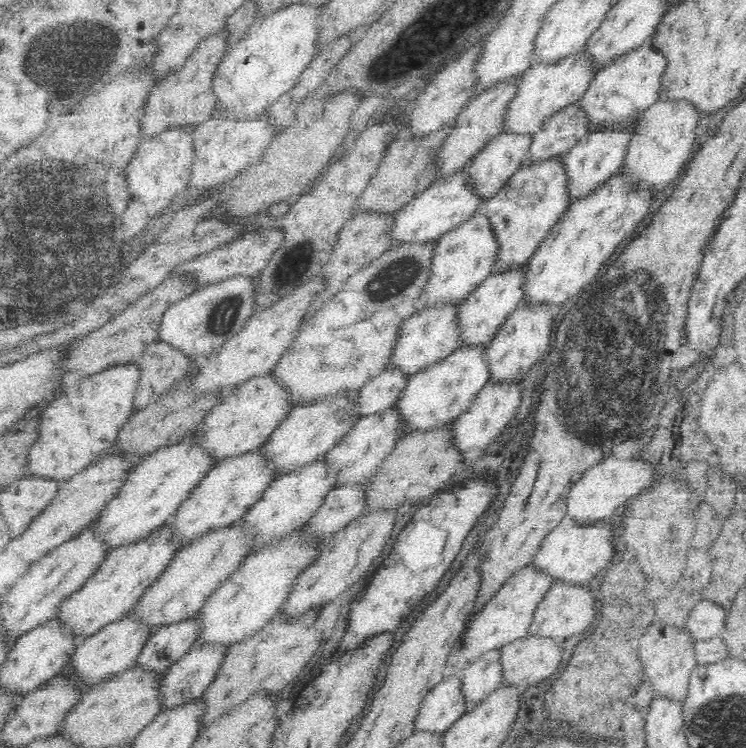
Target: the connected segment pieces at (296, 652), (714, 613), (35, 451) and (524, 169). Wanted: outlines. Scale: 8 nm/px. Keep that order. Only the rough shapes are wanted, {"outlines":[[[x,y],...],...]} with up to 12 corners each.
{"outlines":[[[323,606],[279,610],[226,648],[201,694],[200,731],[296,680],[323,640]],[[712,602],[690,610],[686,628],[696,640],[722,630],[726,612]],[[136,364],[82,377],[50,408],[27,477],[60,484],[134,412]],[[560,157],[480,204],[493,272],[525,266],[569,206]]]}

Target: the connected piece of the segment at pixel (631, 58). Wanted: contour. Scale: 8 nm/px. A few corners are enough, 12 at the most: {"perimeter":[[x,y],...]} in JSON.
{"perimeter":[[647,43],[596,72],[587,130],[627,130],[659,100],[666,59]]}

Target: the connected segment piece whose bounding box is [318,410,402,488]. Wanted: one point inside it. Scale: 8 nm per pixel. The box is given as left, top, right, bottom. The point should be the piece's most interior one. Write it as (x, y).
(352, 460)

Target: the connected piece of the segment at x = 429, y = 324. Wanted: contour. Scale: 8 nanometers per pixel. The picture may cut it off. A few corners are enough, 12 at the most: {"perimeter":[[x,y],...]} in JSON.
{"perimeter":[[457,306],[399,326],[388,366],[410,377],[462,346]]}

